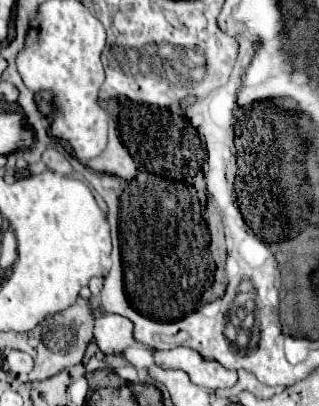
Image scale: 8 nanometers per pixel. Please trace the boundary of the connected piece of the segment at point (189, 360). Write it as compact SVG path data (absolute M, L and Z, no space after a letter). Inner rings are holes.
M175 347L169 351L157 351L155 363L165 369L183 369L191 381L207 389L233 387L237 383L237 371L229 371L215 361L205 361L199 353L187 347Z

